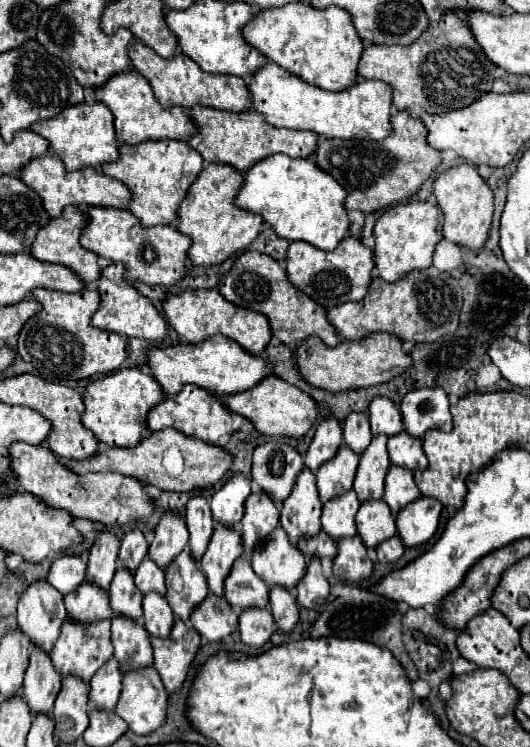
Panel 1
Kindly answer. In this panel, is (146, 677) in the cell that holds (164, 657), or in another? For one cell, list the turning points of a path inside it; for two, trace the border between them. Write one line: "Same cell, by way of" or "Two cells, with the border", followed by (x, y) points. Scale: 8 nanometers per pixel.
Two cells, with the border (153, 665), (157, 669), (168, 693)

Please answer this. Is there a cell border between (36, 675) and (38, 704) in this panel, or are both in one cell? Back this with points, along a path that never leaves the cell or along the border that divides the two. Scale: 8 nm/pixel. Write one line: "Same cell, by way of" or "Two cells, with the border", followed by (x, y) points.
Same cell, by way of (34, 690)

